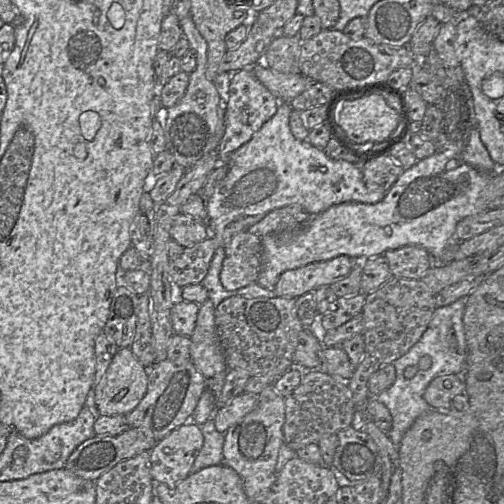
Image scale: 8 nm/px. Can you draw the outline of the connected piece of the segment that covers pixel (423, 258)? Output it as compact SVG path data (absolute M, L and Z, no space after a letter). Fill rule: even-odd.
M404 246L384 253L392 276L401 279L421 279L434 265L429 253L417 246Z

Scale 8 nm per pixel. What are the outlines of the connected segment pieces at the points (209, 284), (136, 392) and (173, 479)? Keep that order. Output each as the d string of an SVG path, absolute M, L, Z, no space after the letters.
M279 103L274 116L248 142L229 156L226 176L215 186L206 201L210 219L208 228L210 236L216 242L216 250L200 284L207 289L208 299L213 302L214 307L232 296L248 299L276 297L273 290L267 290L257 282L231 291L221 284L219 275L225 258L225 248L235 234L247 231L272 210L287 205L299 204L311 216L315 216L333 205L347 202L375 204L385 196L382 191L373 191L366 187L360 165L333 160L323 149L313 146L308 140L296 139L289 125L292 111L289 103Z
M129 347L120 348L106 373L95 385L95 407L100 415L125 415L140 403L147 392L148 369L135 357Z
M197 424L172 430L150 450L153 481L173 487L187 478L202 446L203 435Z

